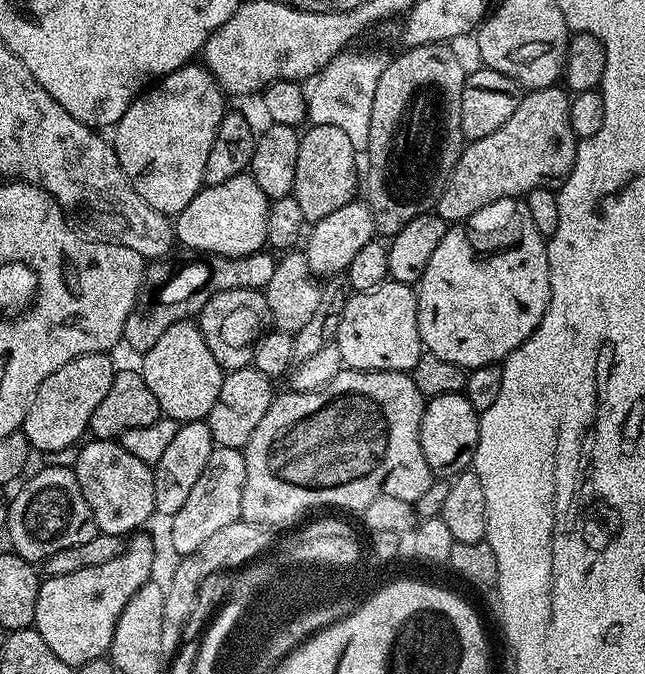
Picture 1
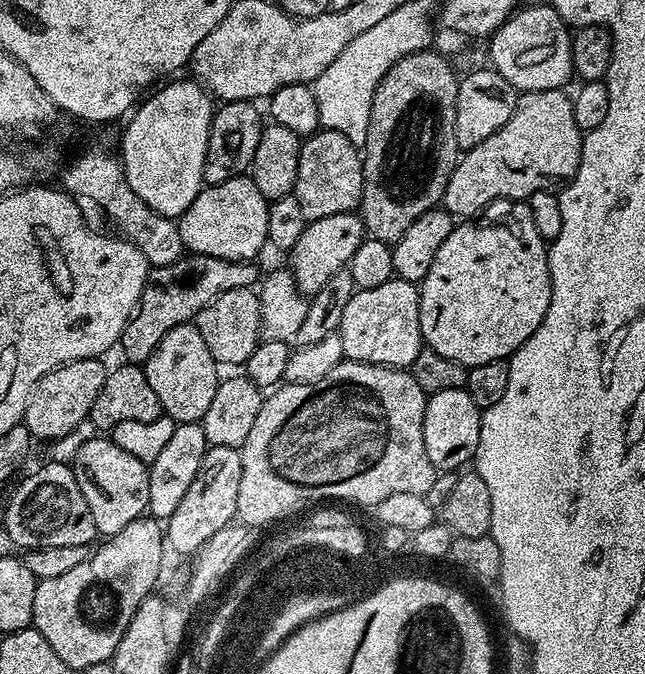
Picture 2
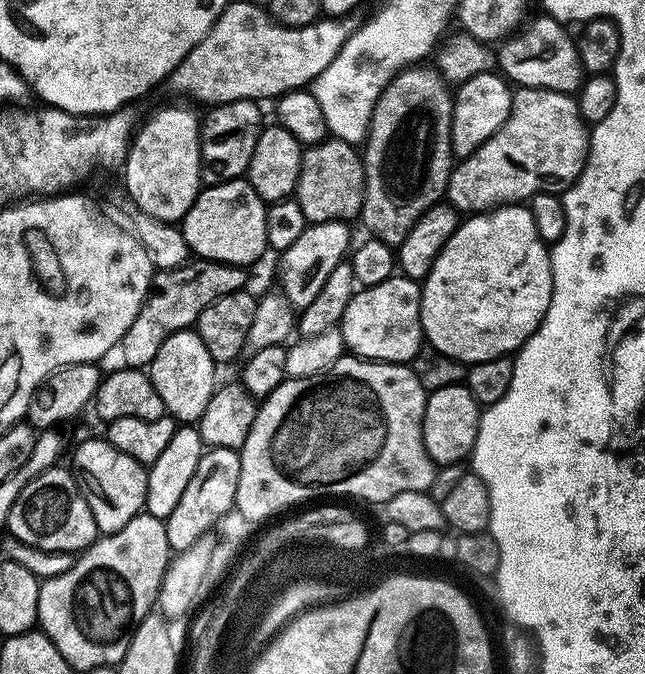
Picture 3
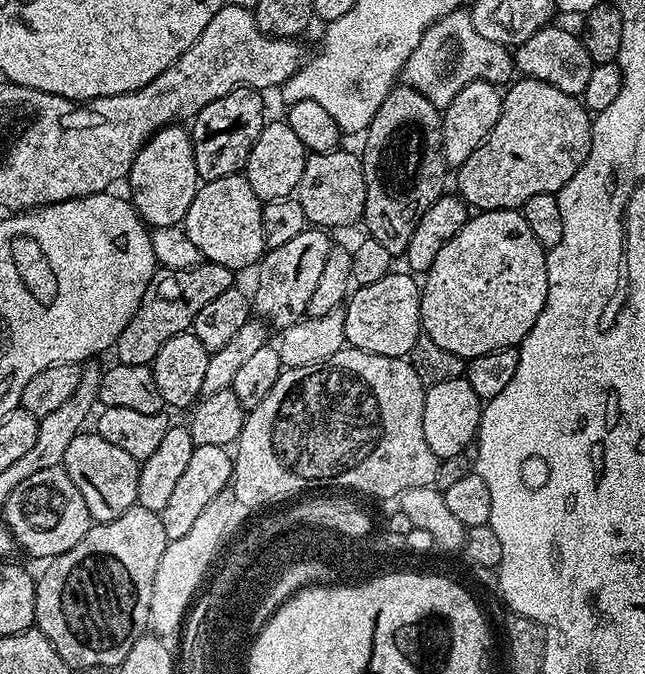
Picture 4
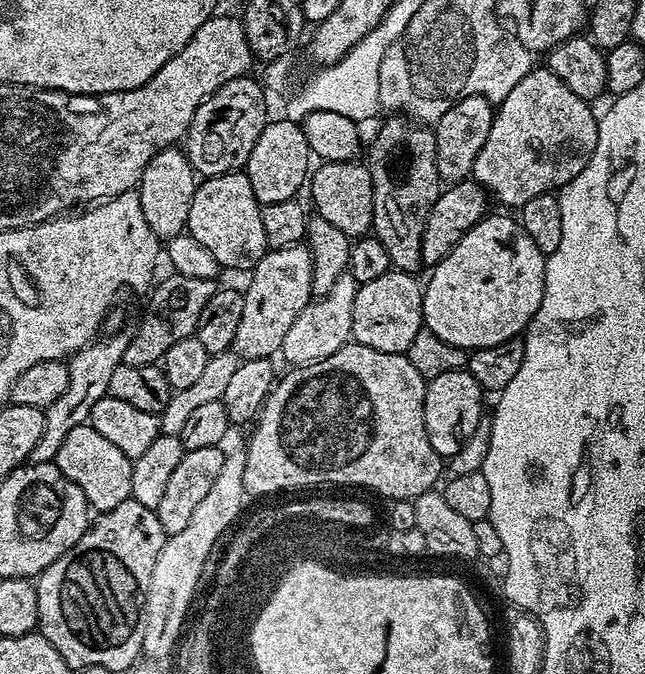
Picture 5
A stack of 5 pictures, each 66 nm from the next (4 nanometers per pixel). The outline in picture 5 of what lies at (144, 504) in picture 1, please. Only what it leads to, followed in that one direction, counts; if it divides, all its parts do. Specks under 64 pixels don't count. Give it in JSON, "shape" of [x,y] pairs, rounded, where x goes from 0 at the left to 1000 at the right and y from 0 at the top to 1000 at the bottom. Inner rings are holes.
{"shape":[[[135,626],[109,638],[90,666],[84,687],[96,697],[96,703],[102,703],[102,709],[109,709],[109,715],[115,715],[115,721],[121,721],[121,727],[127,727],[127,733],[136,740],[138,755],[150,761],[177,757],[177,751],[189,751],[189,745],[203,737],[205,684],[195,674],[189,674],[189,668],[183,668],[183,662],[175,662],[166,650],[158,650],[158,644],[152,644],[152,638],[146,638]]]}

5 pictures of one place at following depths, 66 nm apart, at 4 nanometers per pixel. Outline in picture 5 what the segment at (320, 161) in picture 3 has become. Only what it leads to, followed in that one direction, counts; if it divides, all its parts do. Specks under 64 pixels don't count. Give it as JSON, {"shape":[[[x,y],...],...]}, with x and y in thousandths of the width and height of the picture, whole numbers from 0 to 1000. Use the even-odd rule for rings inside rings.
{"shape":[[[557,236],[536,240],[502,240],[481,261],[484,303],[488,319],[505,323],[512,335],[530,341],[543,353],[569,352],[580,323],[580,270],[569,242]],[[490,307],[490,310],[487,309]]]}

